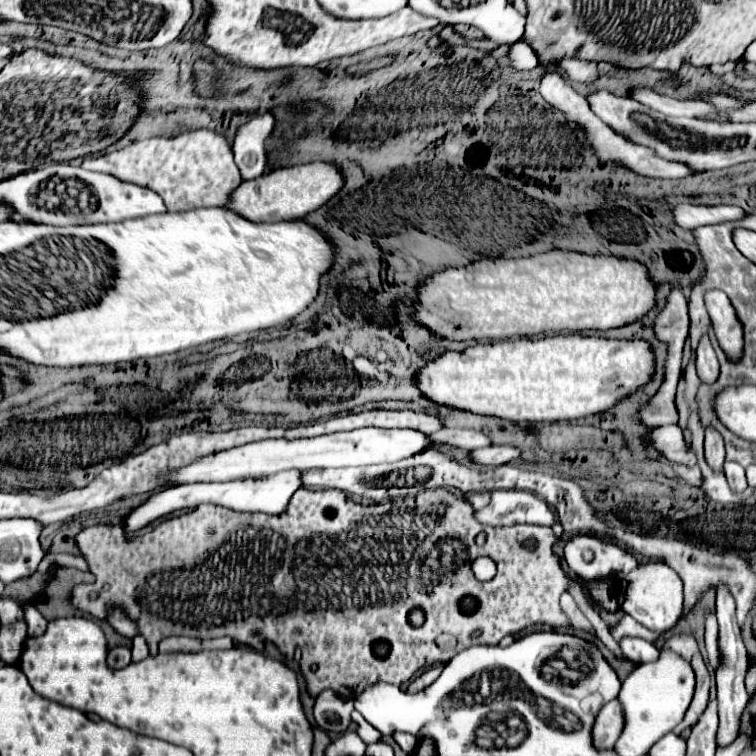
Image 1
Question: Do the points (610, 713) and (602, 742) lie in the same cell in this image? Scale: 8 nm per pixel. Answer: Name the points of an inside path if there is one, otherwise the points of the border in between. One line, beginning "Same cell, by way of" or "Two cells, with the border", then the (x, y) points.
Same cell, by way of (600, 728)

